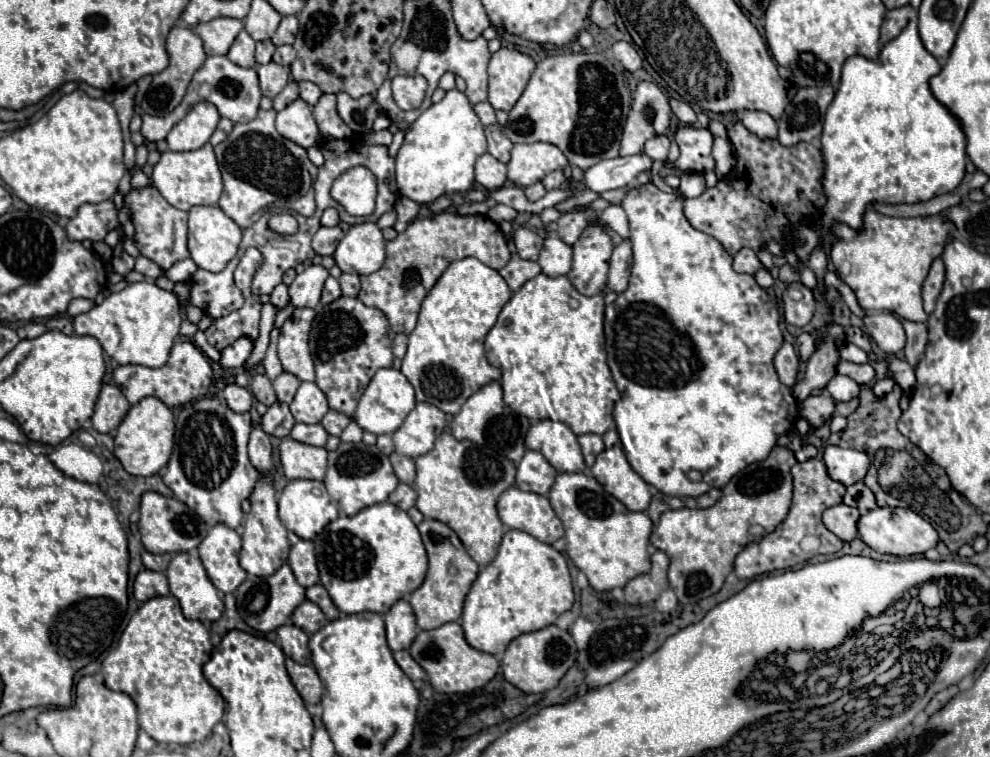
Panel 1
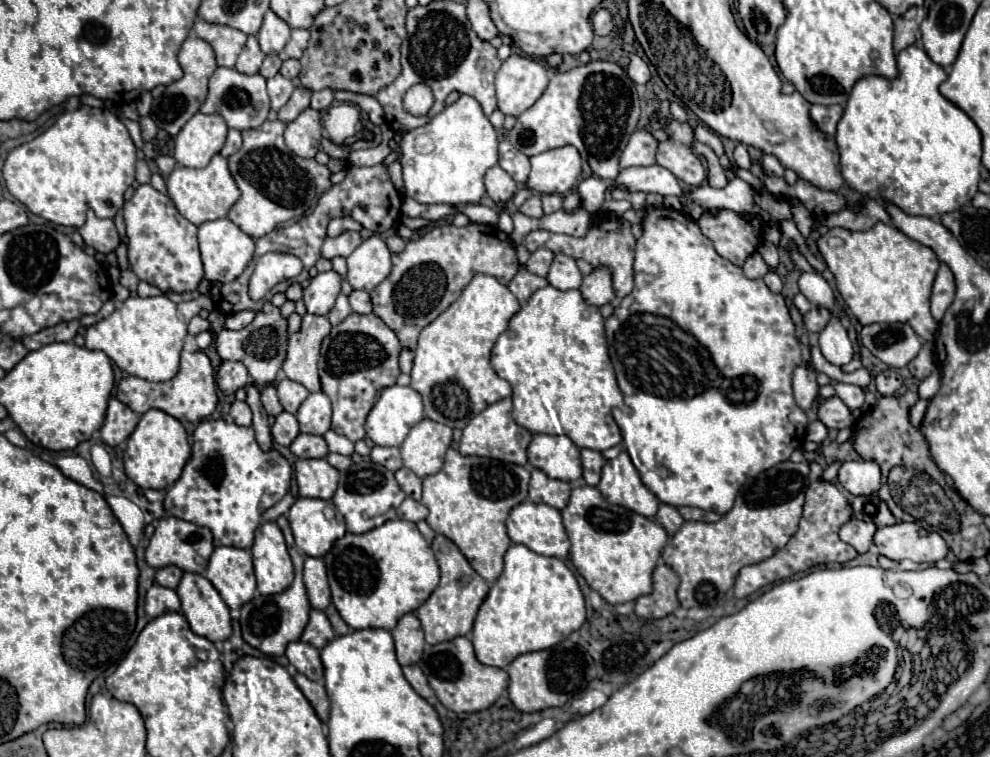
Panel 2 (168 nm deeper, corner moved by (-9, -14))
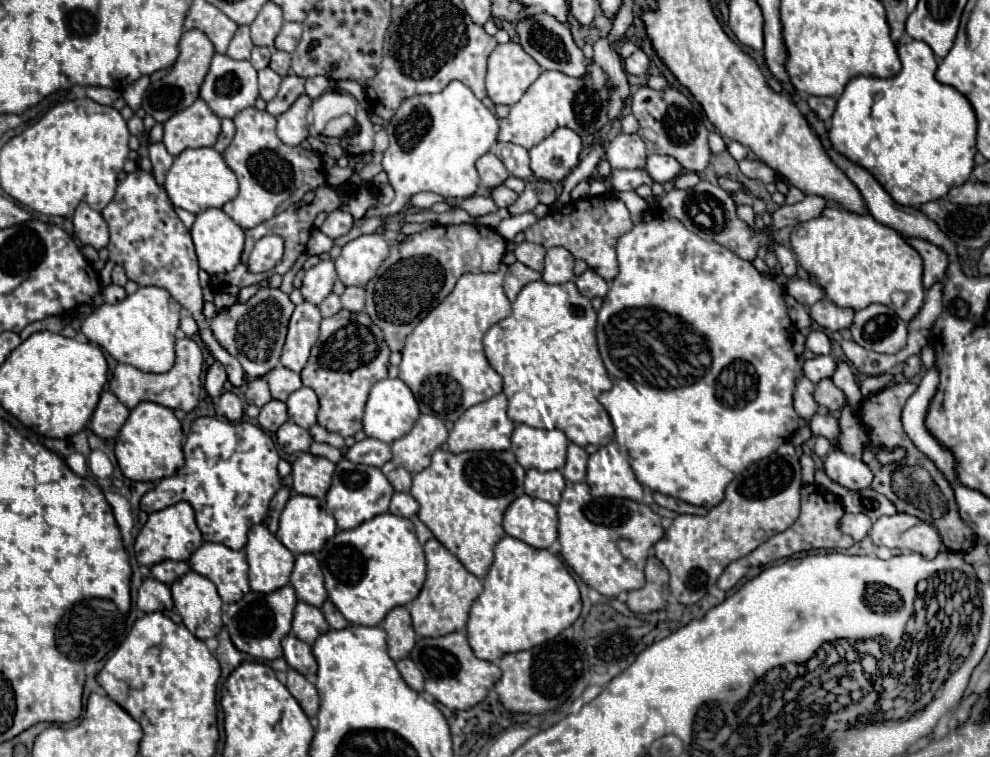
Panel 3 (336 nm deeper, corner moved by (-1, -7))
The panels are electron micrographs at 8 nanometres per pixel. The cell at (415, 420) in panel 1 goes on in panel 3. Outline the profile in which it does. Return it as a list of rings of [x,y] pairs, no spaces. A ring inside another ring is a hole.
[[[420,415],[414,427],[392,443],[392,461],[406,467],[410,473],[418,473],[428,467],[432,453],[446,443],[448,429],[434,415]]]

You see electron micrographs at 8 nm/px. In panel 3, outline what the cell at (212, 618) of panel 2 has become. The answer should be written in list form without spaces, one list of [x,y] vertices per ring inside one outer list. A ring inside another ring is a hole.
[[[188,571],[170,585],[170,591],[182,623],[198,639],[218,635],[222,629],[222,601],[216,593],[216,585],[210,579]]]

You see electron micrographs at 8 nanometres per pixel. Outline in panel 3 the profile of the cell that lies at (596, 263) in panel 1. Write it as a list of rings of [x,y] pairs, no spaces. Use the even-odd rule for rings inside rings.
[[[588,269],[586,273],[582,273],[580,277],[576,277],[576,287],[578,291],[588,297],[588,299],[594,299],[594,297],[604,297],[608,293],[608,283],[596,275],[592,269]]]

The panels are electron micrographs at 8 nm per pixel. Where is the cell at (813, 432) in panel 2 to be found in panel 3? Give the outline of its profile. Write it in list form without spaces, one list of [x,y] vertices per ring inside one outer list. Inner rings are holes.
[[[816,413],[812,419],[810,419],[810,429],[812,433],[818,437],[818,435],[824,435],[826,439],[834,441],[840,433],[840,427],[838,427],[838,421],[834,415],[830,413]]]

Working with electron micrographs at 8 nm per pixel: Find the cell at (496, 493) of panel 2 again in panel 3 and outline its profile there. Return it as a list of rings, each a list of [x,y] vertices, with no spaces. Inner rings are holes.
[[[436,449],[430,467],[414,475],[410,493],[420,503],[420,521],[472,575],[482,579],[494,561],[494,545],[504,537],[502,515],[514,499],[524,495],[524,473],[512,451],[456,455]]]

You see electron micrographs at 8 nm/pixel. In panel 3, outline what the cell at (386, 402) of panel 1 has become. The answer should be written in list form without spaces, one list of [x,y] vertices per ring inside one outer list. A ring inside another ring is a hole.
[[[382,379],[378,381],[372,389],[370,389],[370,397],[368,397],[368,407],[364,409],[364,433],[368,437],[374,439],[384,439],[384,443],[392,443],[396,439],[400,439],[402,435],[406,435],[412,425],[416,423],[416,419],[420,417],[418,411],[418,403],[410,391],[410,387],[402,381],[402,379]]]

